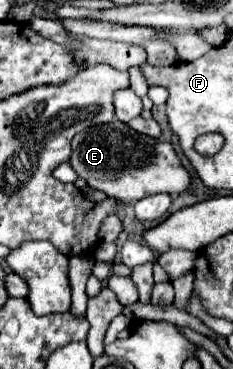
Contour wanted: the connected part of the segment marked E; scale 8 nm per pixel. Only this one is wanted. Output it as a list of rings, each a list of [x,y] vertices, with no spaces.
[[[120,120],[76,134],[72,140],[70,164],[90,188],[102,190],[106,196],[126,204],[134,204],[152,194],[170,194],[174,198],[192,186],[190,172],[168,140],[144,136]]]

